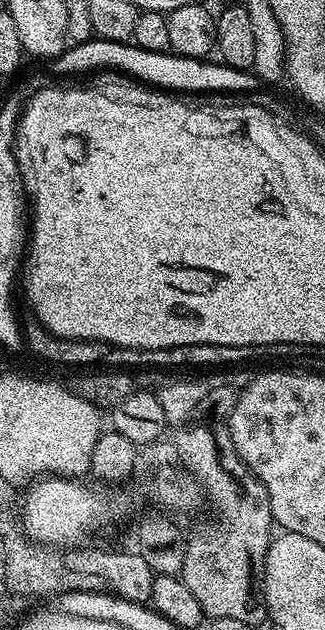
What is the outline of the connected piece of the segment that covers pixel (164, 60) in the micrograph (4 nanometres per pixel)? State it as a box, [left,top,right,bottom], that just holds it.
[53,37,262,94]

